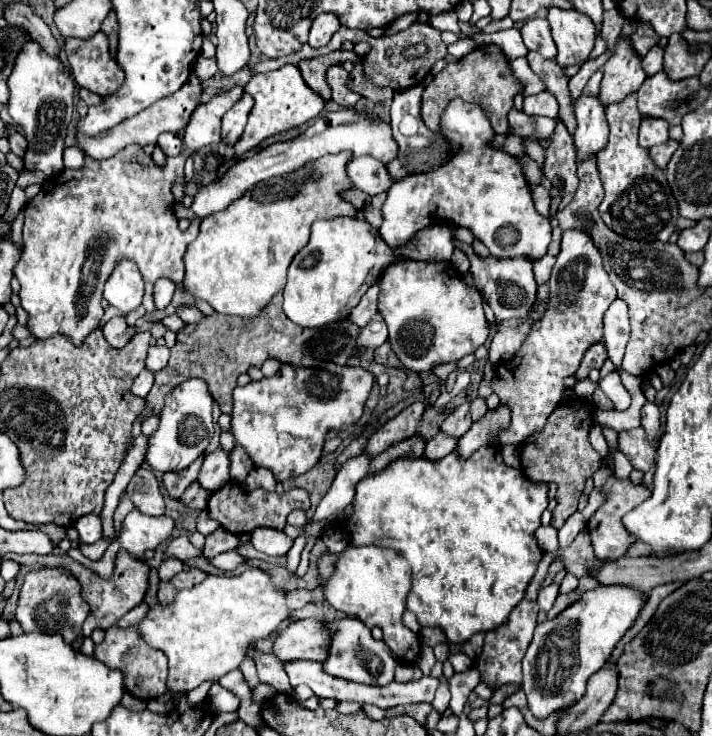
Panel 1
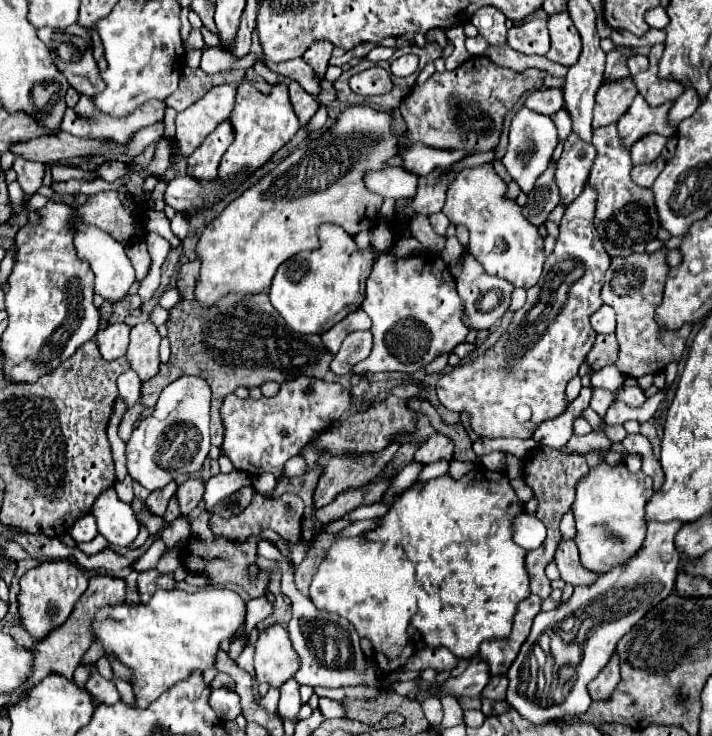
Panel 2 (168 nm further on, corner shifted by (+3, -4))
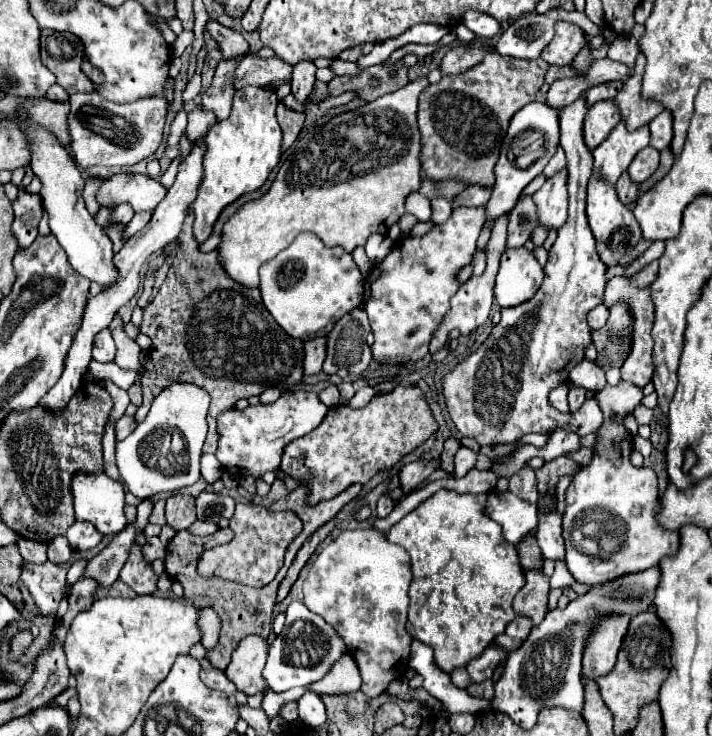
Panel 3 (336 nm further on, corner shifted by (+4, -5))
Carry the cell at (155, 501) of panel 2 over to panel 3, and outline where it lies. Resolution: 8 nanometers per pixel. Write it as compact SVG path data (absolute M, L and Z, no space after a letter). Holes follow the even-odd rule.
M151 499L141 501L141 505L137 507L135 521L131 525L127 525L125 531L115 535L111 539L111 543L89 561L85 577L97 579L99 585L113 585L119 579L119 571L125 565L129 551L137 541L137 535L141 535L145 525L149 523L151 511L153 511L153 501Z

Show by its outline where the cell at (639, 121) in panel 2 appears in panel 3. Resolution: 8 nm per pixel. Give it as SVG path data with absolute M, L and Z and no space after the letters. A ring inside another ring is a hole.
M621 121L609 137L593 151L593 173L605 175L609 183L615 183L621 173L627 171L633 157L649 145L649 125L643 125L635 131L629 131L625 121ZM615 171L615 177L613 177Z

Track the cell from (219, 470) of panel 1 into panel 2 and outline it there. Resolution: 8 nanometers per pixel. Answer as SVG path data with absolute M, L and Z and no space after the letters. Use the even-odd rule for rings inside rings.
M188 478L184 484L178 486L176 498L178 498L178 506L180 506L182 516L188 516L198 506L198 502L202 500L202 494L204 494L202 480Z

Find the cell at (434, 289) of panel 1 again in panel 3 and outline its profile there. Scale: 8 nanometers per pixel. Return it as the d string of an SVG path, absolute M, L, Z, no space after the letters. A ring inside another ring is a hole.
M457 207L453 209L453 215L441 223L435 225L431 233L425 237L407 237L395 243L395 247L389 251L389 255L375 263L373 271L365 279L365 311L369 315L369 323L375 335L375 343L371 345L373 359L383 365L403 365L413 363L429 355L429 343L433 339L433 333L443 323L447 311L449 311L449 299L457 291L459 281L457 273L461 267L465 267L471 261L469 249L475 249L477 237L485 225L487 211L485 207Z

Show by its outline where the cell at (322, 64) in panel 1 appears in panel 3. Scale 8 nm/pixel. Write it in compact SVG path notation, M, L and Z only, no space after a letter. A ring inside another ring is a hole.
M279 101L277 119L279 119L279 125L283 129L283 149L287 149L299 137L301 127L305 123L305 113L297 113L297 111L289 109L289 107L285 107L283 101Z

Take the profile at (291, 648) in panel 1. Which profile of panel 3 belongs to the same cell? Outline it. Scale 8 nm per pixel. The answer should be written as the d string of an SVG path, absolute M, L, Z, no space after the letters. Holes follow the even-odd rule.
M249 635L241 639L237 649L233 651L231 663L225 669L225 675L237 685L237 689L247 695L265 693L267 683L261 677L269 655L269 641L259 635Z

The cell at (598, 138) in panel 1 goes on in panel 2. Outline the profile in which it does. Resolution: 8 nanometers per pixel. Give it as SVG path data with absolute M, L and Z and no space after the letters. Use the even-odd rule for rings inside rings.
M574 132L568 136L566 144L564 144L564 152L562 158L558 160L556 166L556 186L560 190L560 204L568 206L570 202L574 202L574 198L582 192L590 168L594 164L596 152L592 144L582 142Z

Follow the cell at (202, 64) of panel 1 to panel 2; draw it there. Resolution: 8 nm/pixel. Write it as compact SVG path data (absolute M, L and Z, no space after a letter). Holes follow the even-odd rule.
M206 48L202 52L202 62L200 68L204 72L222 72L222 70L231 69L248 69L253 64L262 59L263 54L255 54L250 52L244 58L234 58L230 52L226 52L224 48Z

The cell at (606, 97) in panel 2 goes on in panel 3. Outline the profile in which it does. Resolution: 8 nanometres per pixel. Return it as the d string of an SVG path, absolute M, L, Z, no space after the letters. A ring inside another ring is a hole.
M601 101L589 107L589 115L585 117L585 143L589 149L595 149L621 121L621 111L615 101Z

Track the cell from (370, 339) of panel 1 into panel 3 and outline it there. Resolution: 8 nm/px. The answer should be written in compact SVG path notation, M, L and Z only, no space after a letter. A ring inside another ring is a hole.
M357 307L349 315L341 317L329 333L323 371L333 375L339 369L347 369L353 377L361 377L371 363L371 349L367 345L369 331L365 309Z

